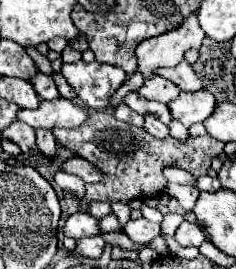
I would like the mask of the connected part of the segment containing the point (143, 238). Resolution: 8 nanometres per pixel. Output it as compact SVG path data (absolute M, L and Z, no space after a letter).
M138 218L138 220L130 220L126 226L124 226L124 232L138 244L146 244L150 242L152 238L160 236L160 224L154 224L154 222L148 222L144 218Z

